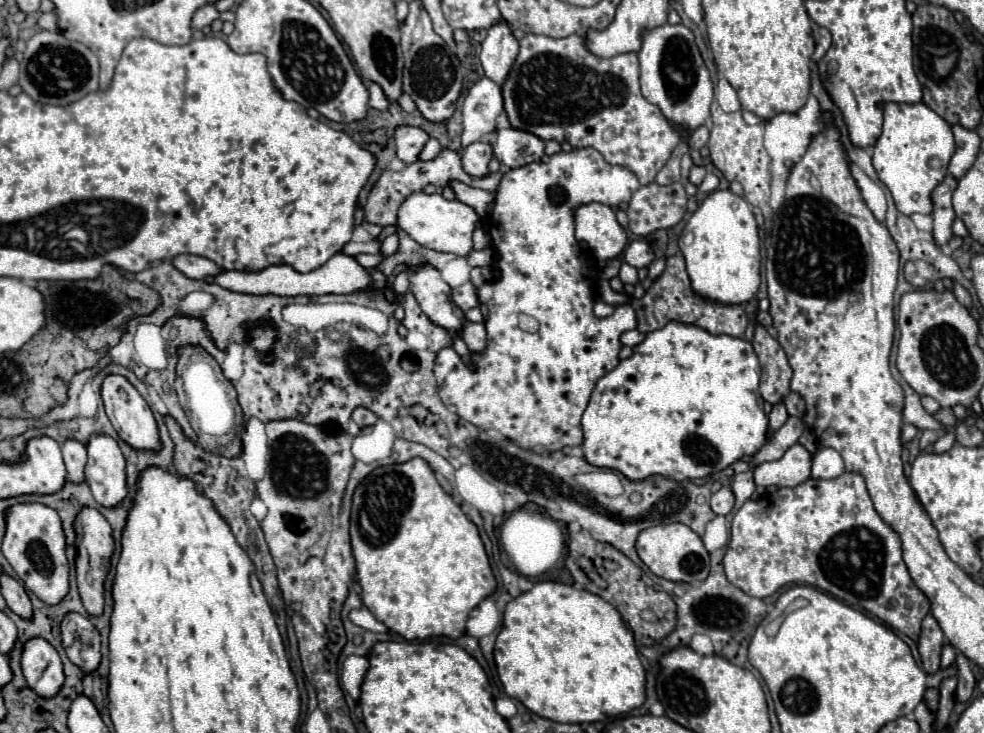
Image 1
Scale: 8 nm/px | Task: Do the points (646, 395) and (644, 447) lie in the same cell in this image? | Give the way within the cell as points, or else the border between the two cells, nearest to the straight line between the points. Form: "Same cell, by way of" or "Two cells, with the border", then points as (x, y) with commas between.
Same cell, by way of (663, 417)

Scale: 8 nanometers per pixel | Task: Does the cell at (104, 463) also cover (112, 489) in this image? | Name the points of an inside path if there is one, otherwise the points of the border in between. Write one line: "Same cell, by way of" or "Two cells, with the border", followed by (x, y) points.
Same cell, by way of (115, 486)

